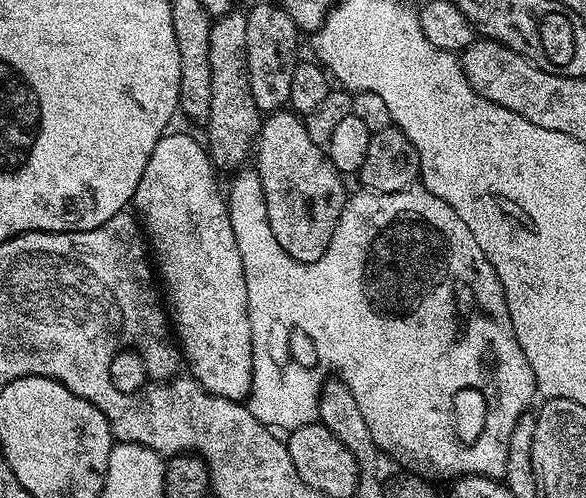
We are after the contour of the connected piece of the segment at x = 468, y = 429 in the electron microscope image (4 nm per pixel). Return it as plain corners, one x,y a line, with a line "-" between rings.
249,166
233,176
227,188
227,203
231,230
235,230
235,242
239,246
239,258
243,258
243,278
247,278
247,306
251,322
251,350
253,351
253,385
247,397
247,406
259,422
274,430
292,430
311,424
317,420
317,407
321,397
321,386
330,375
329,368
334,368
336,379
341,380
351,394
355,394
355,402
359,402
359,410
363,410
363,422
371,429
371,438
375,438
378,449
382,453
390,452
393,456
402,456
405,460
414,460
433,472
448,478
463,476
504,477
507,466
507,442
511,442
511,430
515,430
515,422
530,407
533,396
537,392
537,383
533,377
527,356
515,338
515,330
511,326
511,314
507,310
507,298
503,294
503,286
499,282
499,274
495,274
495,266
487,262
487,254
479,250
479,242
475,242
475,234
467,230
467,222
447,206
435,194
431,194
424,186
412,186
397,193
379,193
358,190
345,201
345,209
339,214
339,222
335,226
335,234
331,234
331,242
323,254
310,264
300,264
292,260
275,242
275,234
271,234
271,222
267,218
267,202
263,194
263,182
259,178
256,167

